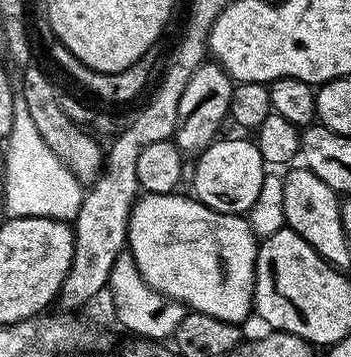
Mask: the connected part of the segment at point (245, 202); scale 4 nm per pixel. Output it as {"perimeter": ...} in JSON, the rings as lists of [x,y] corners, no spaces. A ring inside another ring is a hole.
{"perimeter":[[[225,137],[214,140],[196,158],[197,166],[192,166],[192,196],[215,211],[235,214],[248,214],[249,209],[259,199],[259,187],[263,187],[263,179],[267,166],[259,155],[256,140],[244,141],[241,137]]]}

